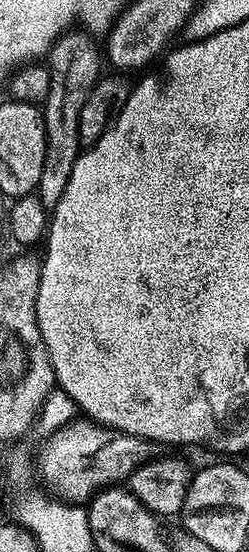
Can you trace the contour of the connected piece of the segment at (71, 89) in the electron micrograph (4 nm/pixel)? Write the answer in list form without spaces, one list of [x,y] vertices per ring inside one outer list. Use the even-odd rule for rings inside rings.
[[[68,29],[55,40],[49,52],[49,68],[51,70],[51,84],[49,85],[48,97],[42,104],[43,124],[45,125],[45,165],[41,169],[41,181],[37,188],[37,194],[47,208],[53,209],[57,201],[61,201],[61,193],[65,193],[65,185],[69,185],[69,176],[73,174],[73,165],[77,161],[81,150],[79,142],[79,130],[77,121],[81,121],[81,108],[84,107],[89,93],[101,78],[99,72],[99,55],[101,59],[101,47],[94,43],[92,36],[86,30],[75,31]]]

